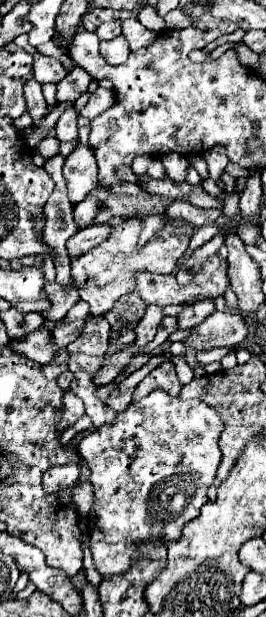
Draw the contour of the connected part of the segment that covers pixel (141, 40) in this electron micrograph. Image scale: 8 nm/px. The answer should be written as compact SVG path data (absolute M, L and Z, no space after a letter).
M127 19L123 23L123 37L129 41L129 49L137 51L141 47L149 47L149 43L157 39L157 33L145 29L137 19Z

